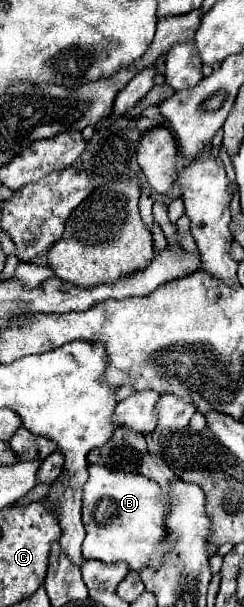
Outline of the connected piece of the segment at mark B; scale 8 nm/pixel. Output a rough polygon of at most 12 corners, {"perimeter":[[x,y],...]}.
{"perimeter":[[89,464],[83,556],[159,564],[169,500],[141,474]]}

